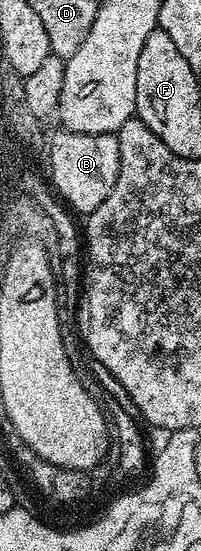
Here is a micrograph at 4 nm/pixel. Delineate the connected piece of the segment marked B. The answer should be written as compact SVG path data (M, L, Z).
M65 128L59 131L50 142L49 181L57 197L75 215L88 216L108 200L112 184L116 184L116 176L120 172L120 144L113 133L85 134Z

